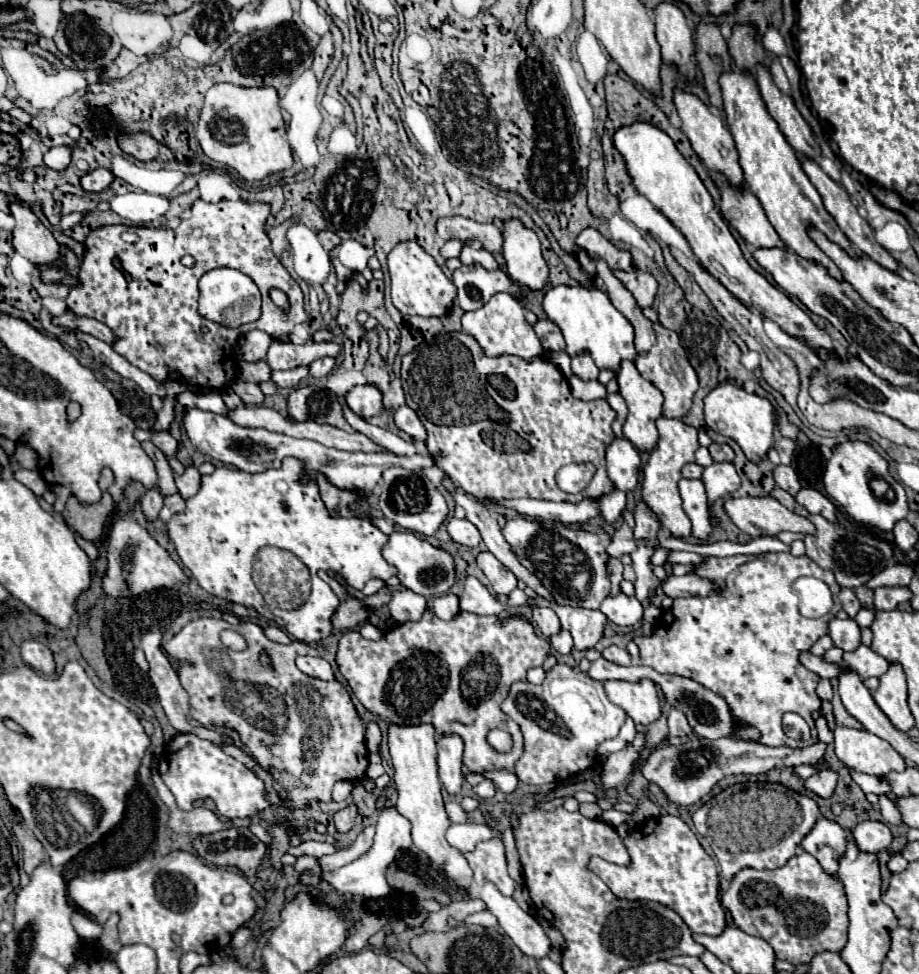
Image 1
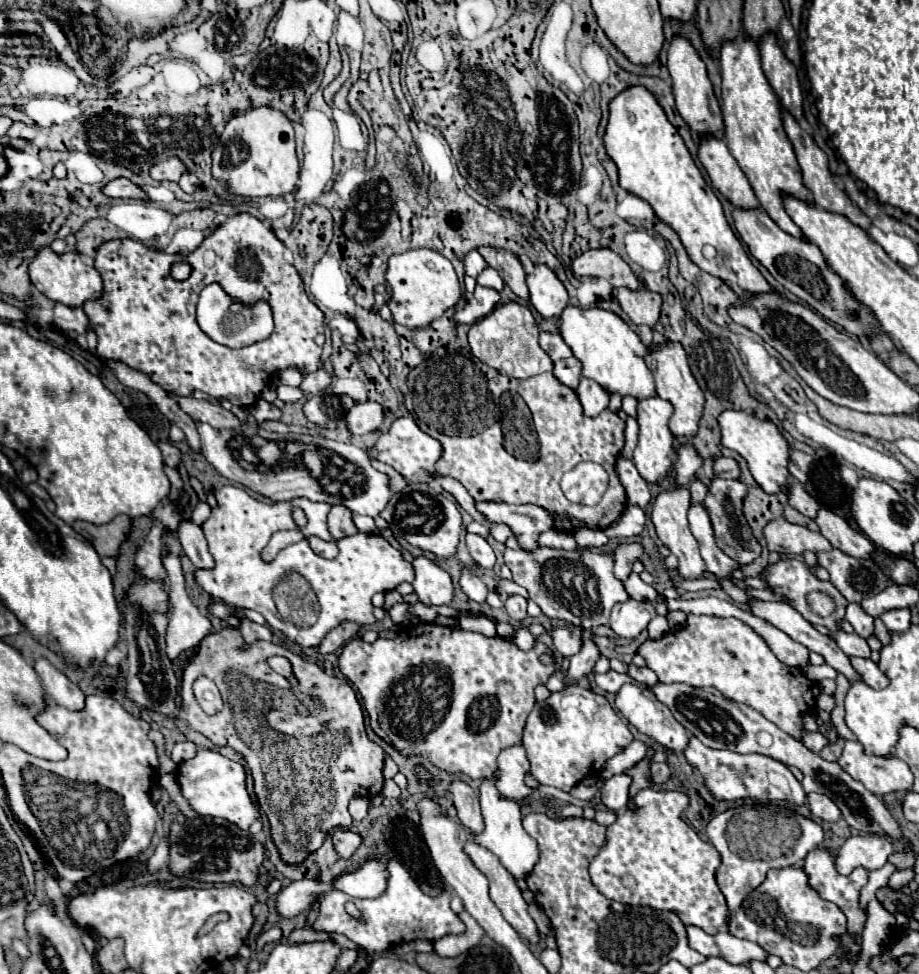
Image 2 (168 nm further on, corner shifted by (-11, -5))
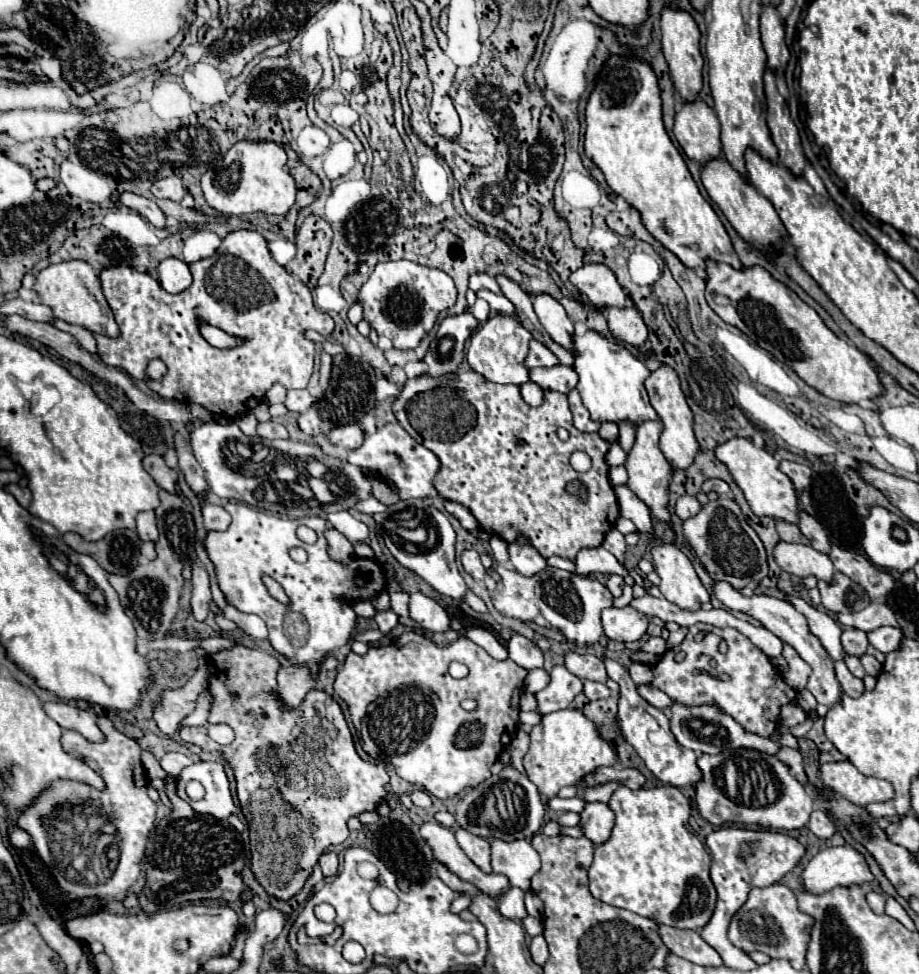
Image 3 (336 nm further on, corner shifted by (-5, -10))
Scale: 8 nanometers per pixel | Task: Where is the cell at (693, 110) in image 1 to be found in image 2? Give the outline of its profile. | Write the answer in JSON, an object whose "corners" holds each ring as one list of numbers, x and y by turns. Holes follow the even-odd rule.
{"corners":[[673,36,669,50,667,50,667,68,671,72,673,96,675,96,675,104,677,104,681,118,691,126,693,132,699,132,699,124,707,124,707,128,715,128,715,132,719,132,719,136,723,136,723,116,721,116,719,102,713,94,705,62,697,54,697,50,693,48,689,38]]}

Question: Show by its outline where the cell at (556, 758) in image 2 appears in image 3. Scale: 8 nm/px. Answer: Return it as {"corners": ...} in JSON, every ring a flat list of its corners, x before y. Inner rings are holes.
{"corners":[[569,707,541,717,539,725,531,729,531,747,523,757,527,777,537,785,545,797,555,797,561,787,573,785,585,775,593,773,603,765,617,765,615,745,601,737,597,725,585,717,579,709]]}

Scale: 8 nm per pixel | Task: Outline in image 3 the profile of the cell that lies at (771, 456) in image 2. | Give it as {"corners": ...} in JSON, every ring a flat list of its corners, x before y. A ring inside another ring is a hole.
{"corners":[[731,437,715,449,715,455,729,467,735,483,745,493,745,499,749,501,755,515,767,515,773,519,797,523,797,491,791,479,781,473,779,461,773,457,773,453,769,453,765,447,757,447,747,437]]}

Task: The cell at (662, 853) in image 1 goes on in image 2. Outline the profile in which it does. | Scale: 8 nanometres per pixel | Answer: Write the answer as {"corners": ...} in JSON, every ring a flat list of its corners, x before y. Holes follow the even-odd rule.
{"corners":[[653,788,639,790,633,796,633,808,617,814,617,820,607,826,605,846,589,866,591,882,609,900,631,906,649,906,653,910,669,910,675,912,683,924,693,924,707,934,715,934,727,924,727,902,715,882,715,870,721,864,721,858,715,846,711,842,703,842,699,834,681,818,683,810,679,804,689,804,685,792,657,792]]}

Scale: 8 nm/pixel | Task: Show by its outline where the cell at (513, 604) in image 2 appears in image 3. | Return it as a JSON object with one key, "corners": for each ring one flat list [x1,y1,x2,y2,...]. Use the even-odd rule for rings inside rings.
{"corners":[[513,631,511,639,507,641,507,653,509,653,511,661,515,661,517,665,521,665,521,667,525,667,529,671,537,669,537,667,543,667,541,649,533,641,529,641,521,633,517,633,517,631]]}

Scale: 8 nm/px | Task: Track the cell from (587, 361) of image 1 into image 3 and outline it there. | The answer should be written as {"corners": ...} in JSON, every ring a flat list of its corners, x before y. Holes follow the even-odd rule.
{"corners":[[573,389,567,397,569,397,569,407,571,407,571,411,573,411,573,423,575,423,575,427,577,427,579,431,587,431,587,433,599,431,601,423,599,423,599,421,593,421,593,419,589,417,589,411,585,409,585,405,583,405,581,395,577,393,577,389]]}

